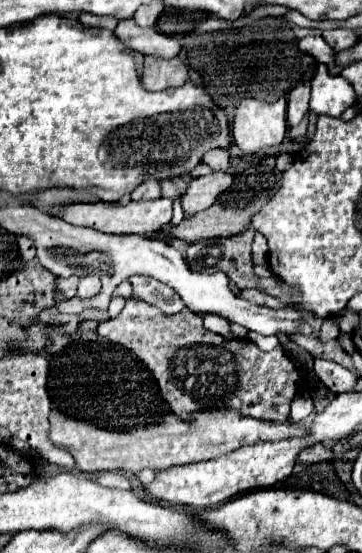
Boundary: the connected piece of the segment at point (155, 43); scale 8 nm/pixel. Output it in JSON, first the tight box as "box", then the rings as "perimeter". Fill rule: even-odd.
{"box":[115,20,181,56],"perimeter":[[[123,20],[115,28],[115,36],[131,50],[137,50],[141,54],[155,54],[155,56],[179,56],[181,44],[173,36],[159,34],[157,30],[143,30],[137,28],[133,20]]]}

